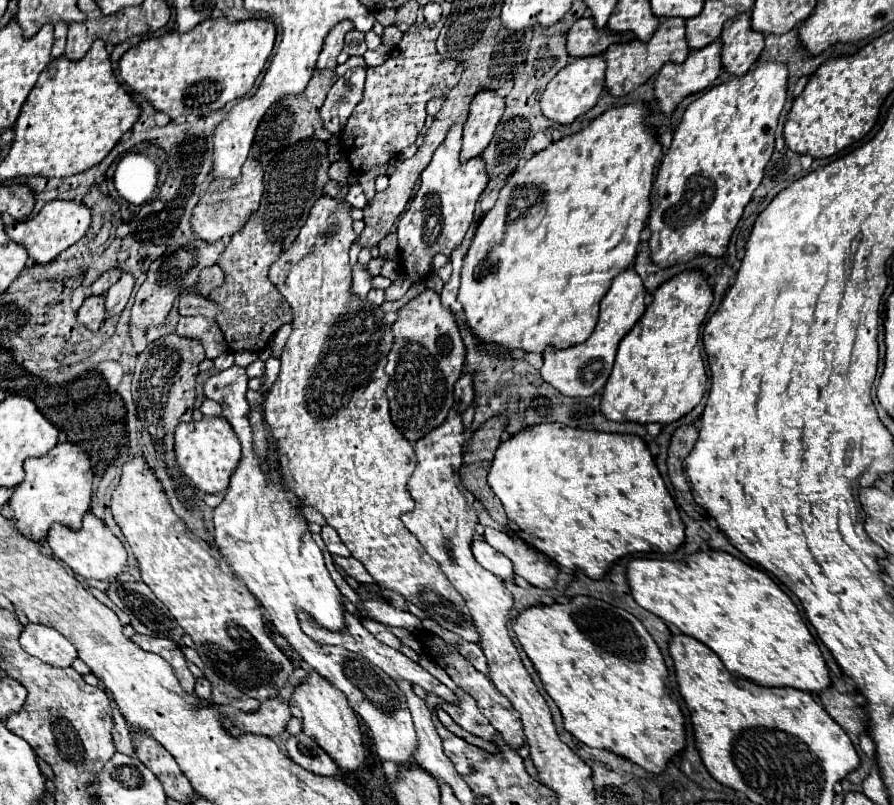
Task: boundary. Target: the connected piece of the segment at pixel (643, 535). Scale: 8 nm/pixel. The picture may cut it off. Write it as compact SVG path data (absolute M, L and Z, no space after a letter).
M537 424L533 428L525 428L519 434L511 436L507 442L501 442L495 458L491 462L491 470L489 470L489 486L493 488L495 496L501 500L507 518L511 520L511 524L515 526L517 534L521 540L533 544L535 550L541 550L545 556L549 556L553 562L557 562L559 566L565 568L579 568L585 576L597 580L603 578L605 570L619 558L627 556L627 554L635 554L635 552L651 552L651 550L659 550L663 554L675 552L683 540L685 540L685 526L681 522L679 510L673 502L673 498L669 496L665 482L653 462L653 456L649 452L649 448L645 446L645 442L635 436L635 434L603 434L603 432L589 432L589 430L575 430L569 426L561 426L561 424Z

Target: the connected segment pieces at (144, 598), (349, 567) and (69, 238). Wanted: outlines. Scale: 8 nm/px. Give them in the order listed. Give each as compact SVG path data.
M113 580L107 588L107 596L131 618L131 626L137 634L169 638L177 644L181 642L181 636L185 634L183 628L169 614L165 604L161 604L145 586L145 582Z
M333 556L333 560L335 564L339 564L349 576L353 576L355 580L359 580L361 584L371 584L371 582L375 582L375 580L371 578L371 574L365 570L365 566L363 566L357 558L353 558L353 556Z
M53 200L41 208L41 212L35 218L29 220L19 220L7 226L7 234L13 242L21 244L27 248L29 256L37 264L47 264L53 258L57 258L63 250L67 250L71 244L75 244L83 234L87 232L91 224L91 210L81 204L81 202L63 202L63 200Z

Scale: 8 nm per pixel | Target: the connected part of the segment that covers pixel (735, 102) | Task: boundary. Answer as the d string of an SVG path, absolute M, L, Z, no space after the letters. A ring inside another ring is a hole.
M759 62L743 78L731 78L689 104L679 128L673 134L671 148L659 166L657 180L651 190L651 214L647 218L647 228L651 230L649 252L653 264L669 268L689 262L701 254L721 258L727 252L729 238L737 228L755 188L761 184L763 170L775 150L775 128L785 98L787 66L779 62Z

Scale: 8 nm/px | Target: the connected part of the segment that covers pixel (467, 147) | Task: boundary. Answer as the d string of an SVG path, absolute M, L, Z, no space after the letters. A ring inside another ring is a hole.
M481 90L473 102L469 118L463 126L463 148L461 148L461 162L479 156L485 146L491 142L495 134L495 126L501 120L505 110L505 98L497 96L495 90Z

